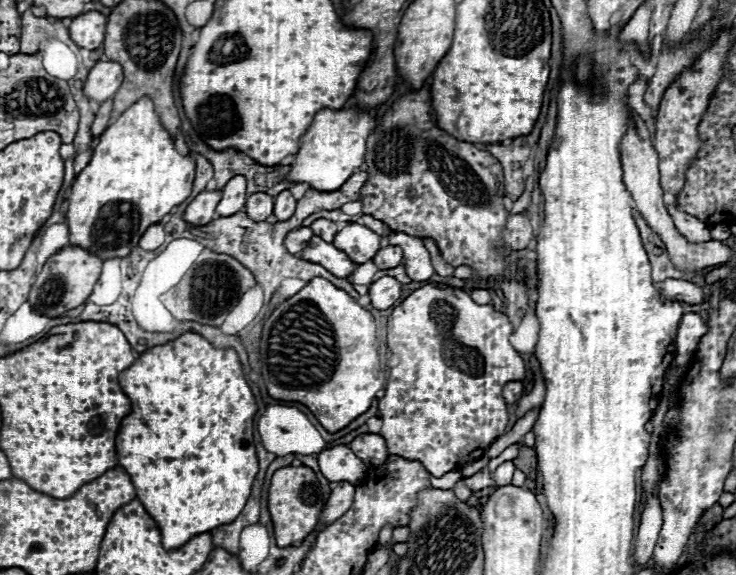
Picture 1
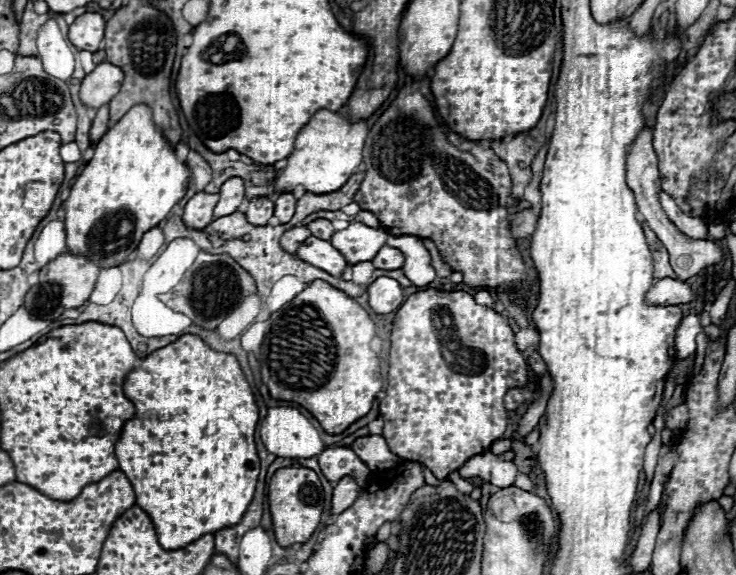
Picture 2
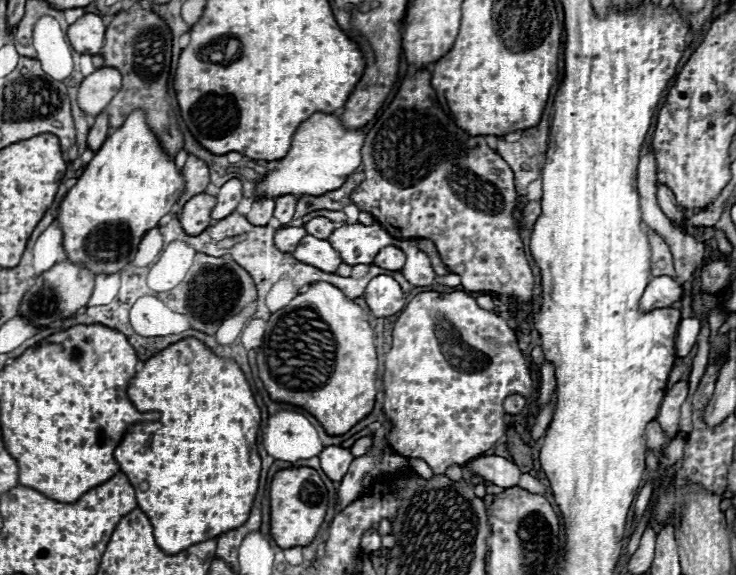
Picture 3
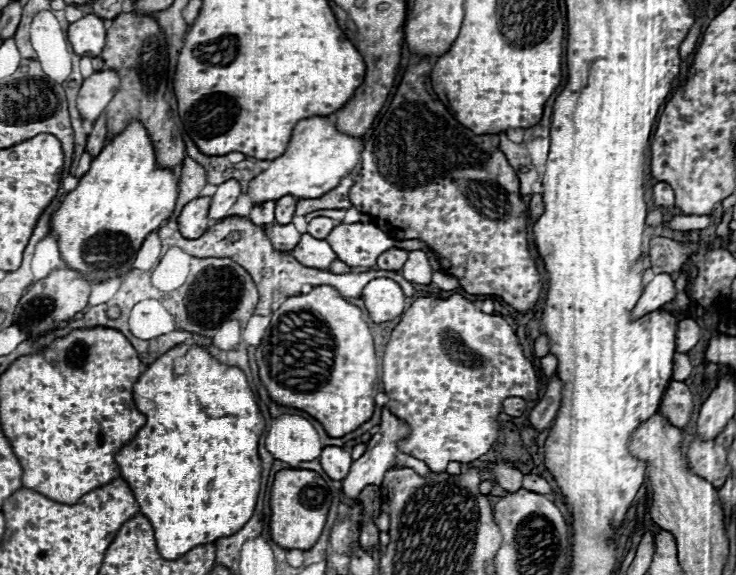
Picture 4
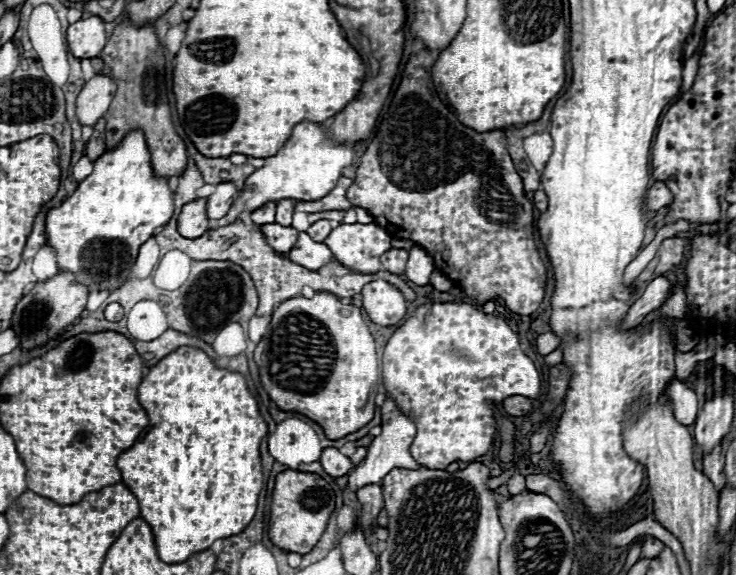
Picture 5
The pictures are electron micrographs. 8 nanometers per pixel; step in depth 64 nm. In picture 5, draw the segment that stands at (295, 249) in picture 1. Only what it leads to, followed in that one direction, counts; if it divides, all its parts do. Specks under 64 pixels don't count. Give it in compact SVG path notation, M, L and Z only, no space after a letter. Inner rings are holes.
M266 224L264 228L260 228L262 236L266 238L266 242L270 244L272 250L276 252L288 252L288 248L292 248L292 244L296 244L296 236L298 230L294 228L280 228L280 224Z

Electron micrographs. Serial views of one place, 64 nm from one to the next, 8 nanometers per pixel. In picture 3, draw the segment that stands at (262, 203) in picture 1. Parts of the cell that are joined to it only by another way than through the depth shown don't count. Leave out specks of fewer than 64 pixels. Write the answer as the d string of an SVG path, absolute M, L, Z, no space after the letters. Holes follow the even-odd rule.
M256 200L246 218L254 226L266 226L270 222L272 214L274 214L274 200Z

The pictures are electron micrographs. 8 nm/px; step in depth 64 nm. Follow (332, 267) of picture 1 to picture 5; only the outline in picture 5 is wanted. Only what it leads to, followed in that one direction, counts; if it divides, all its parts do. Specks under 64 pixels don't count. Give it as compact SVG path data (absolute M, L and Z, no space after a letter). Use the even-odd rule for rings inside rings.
M300 232L296 246L286 254L286 258L290 258L294 264L302 268L318 270L330 262L332 252L324 242L314 242L306 232Z

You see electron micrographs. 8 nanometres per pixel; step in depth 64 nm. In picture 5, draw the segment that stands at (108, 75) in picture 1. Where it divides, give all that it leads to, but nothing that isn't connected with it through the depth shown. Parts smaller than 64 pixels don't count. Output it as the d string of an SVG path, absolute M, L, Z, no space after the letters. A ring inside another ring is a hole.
M98 74L78 94L76 100L76 118L82 126L94 126L98 118L108 110L112 96L116 92L116 84L112 78Z

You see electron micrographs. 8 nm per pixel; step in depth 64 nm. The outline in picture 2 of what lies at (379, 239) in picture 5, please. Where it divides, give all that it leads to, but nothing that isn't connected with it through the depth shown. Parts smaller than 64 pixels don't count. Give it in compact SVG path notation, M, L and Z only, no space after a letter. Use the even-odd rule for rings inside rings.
M352 222L348 228L334 232L332 246L342 252L350 266L358 262L370 262L376 252L386 244L388 232L382 228L370 228L360 222Z

